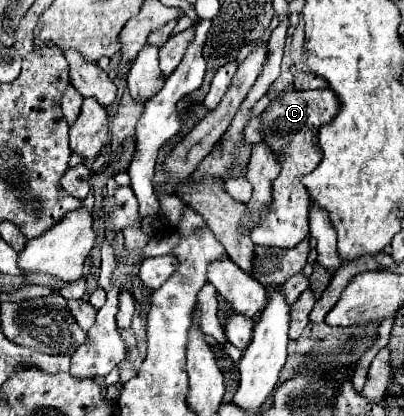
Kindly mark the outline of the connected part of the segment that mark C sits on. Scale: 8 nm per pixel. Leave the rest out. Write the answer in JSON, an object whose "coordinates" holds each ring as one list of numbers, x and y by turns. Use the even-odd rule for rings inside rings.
{"coordinates":[[331,89,319,91,289,91,281,93,277,99,269,103,263,113,263,131,265,141,277,151,281,159,281,175,277,183,273,183,273,203,269,205,269,215,251,231,251,239,255,245,267,247,285,247,291,249,299,245,309,235,309,193,301,183,301,177,311,173,321,161,319,147,319,127,333,121,339,111,339,99]]}

